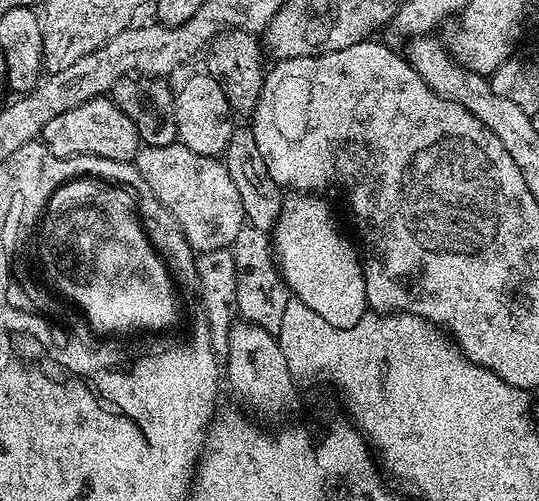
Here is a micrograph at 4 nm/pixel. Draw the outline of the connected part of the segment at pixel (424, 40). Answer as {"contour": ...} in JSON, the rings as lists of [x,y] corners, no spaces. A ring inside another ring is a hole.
{"contour":[[[425,33],[413,38],[411,40],[413,43],[409,45],[408,51],[406,50],[408,62],[412,64],[417,75],[428,87],[465,107],[484,125],[488,123],[488,115],[520,115],[523,110],[518,109],[518,105],[512,107],[514,101],[506,101],[506,97],[498,97],[498,93],[494,93],[491,82],[485,76],[464,67],[445,44],[443,47],[438,40],[431,39],[432,37],[431,34]]]}

